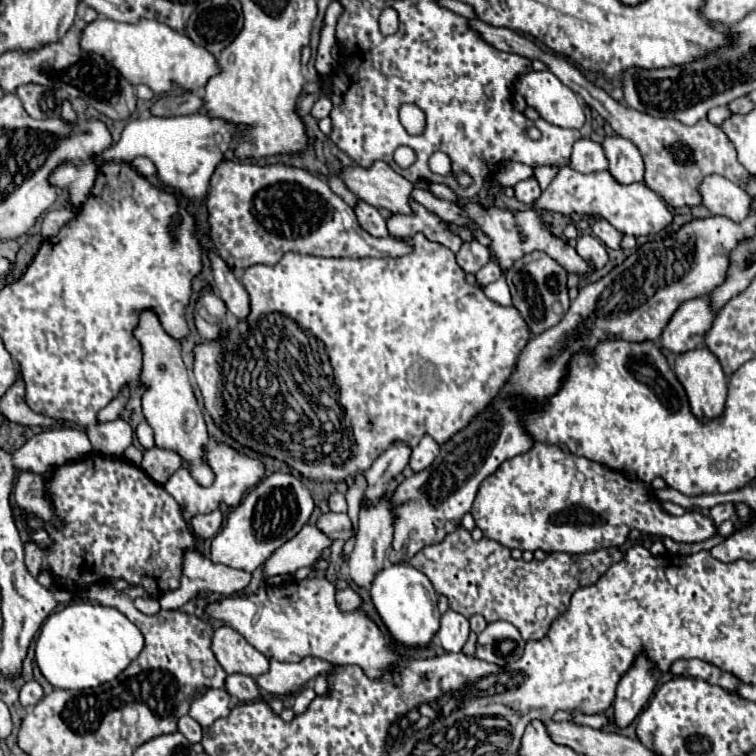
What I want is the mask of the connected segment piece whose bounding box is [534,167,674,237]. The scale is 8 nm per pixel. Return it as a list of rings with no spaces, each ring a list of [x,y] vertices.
[[[562,167],[548,189],[542,193],[542,197],[534,203],[538,209],[548,209],[556,211],[562,215],[570,215],[570,211],[584,213],[584,215],[598,215],[604,217],[610,225],[614,225],[622,235],[632,235],[632,237],[646,237],[646,235],[656,235],[662,229],[670,227],[672,223],[672,213],[668,211],[666,203],[650,191],[642,183],[632,183],[632,185],[620,185],[612,179],[608,171],[600,171],[594,175],[582,175],[574,171],[572,167]]]

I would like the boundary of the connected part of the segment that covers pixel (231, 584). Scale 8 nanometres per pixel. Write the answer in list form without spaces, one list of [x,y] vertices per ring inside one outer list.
[[[190,551],[186,553],[186,559],[184,559],[180,589],[168,591],[158,601],[162,603],[162,609],[176,611],[200,591],[214,591],[226,597],[236,595],[248,587],[250,579],[252,579],[252,573],[248,571],[210,563],[210,559],[204,557],[202,553]]]

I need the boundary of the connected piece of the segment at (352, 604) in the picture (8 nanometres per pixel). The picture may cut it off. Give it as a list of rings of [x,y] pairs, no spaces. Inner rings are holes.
[[[344,587],[336,593],[338,599],[338,607],[342,607],[342,611],[354,611],[358,607],[362,607],[362,597],[352,589],[352,587]]]

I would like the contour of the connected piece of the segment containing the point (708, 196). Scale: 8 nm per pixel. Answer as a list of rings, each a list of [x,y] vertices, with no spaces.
[[[708,175],[700,185],[702,203],[714,213],[732,219],[734,223],[744,221],[752,215],[752,197],[722,175]]]

